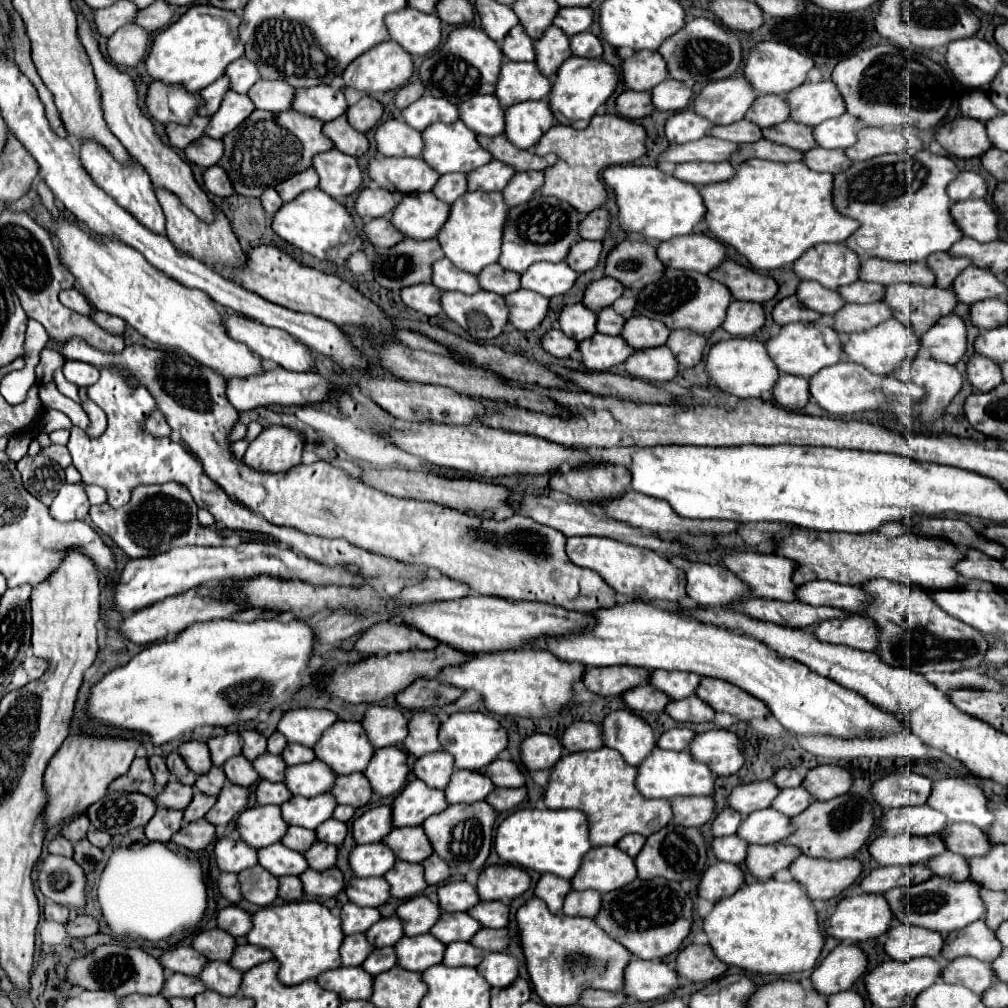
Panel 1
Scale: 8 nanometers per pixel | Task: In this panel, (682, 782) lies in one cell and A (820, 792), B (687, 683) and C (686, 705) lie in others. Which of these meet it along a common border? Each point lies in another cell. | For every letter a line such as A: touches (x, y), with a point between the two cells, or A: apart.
A: apart
B: apart
C: apart

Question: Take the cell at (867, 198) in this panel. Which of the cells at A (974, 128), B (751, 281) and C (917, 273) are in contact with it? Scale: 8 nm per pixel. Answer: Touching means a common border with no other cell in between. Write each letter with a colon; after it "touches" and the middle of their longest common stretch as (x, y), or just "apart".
A: touches (949, 155)
B: apart
C: touches (875, 257)

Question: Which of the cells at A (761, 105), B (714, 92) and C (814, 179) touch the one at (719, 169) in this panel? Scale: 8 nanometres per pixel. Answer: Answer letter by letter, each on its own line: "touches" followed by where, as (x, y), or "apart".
A: apart
B: apart
C: touches (721, 182)

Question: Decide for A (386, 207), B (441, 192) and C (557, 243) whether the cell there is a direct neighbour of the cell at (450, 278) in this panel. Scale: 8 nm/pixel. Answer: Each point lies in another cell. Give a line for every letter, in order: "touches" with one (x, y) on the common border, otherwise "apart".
A: apart
B: apart
C: apart

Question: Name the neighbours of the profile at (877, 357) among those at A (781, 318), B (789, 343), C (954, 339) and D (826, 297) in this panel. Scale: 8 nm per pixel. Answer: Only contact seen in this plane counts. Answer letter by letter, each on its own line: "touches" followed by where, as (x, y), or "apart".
A: apart
B: touches (843, 349)
C: touches (920, 343)
D: apart

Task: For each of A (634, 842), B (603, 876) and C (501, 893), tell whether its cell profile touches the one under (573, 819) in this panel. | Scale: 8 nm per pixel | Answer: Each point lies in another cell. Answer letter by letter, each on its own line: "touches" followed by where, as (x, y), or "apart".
A: apart
B: touches (582, 861)
C: touches (515, 865)

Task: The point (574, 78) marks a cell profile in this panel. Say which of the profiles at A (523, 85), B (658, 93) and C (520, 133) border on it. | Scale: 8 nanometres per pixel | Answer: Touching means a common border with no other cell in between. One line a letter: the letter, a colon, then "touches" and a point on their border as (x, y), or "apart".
A: touches (551, 87)
B: apart
C: touches (552, 111)

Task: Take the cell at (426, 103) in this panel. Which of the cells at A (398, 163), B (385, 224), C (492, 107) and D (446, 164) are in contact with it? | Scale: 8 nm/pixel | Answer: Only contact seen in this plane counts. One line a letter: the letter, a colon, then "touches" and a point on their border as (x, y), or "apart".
A: apart
B: apart
C: touches (459, 112)
D: touches (441, 122)

